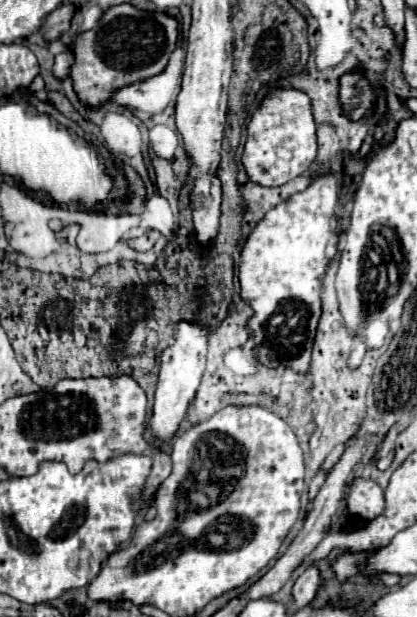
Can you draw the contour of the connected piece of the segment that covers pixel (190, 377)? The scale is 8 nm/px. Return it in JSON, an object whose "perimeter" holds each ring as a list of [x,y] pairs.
{"perimeter":[[[177,321],[175,323],[175,343],[169,345],[161,353],[161,371],[159,371],[159,383],[155,391],[155,403],[153,403],[153,417],[149,419],[149,427],[157,439],[171,439],[183,421],[191,397],[195,397],[203,371],[205,371],[205,353],[207,353],[207,337],[209,327],[199,325],[193,321]]]}

